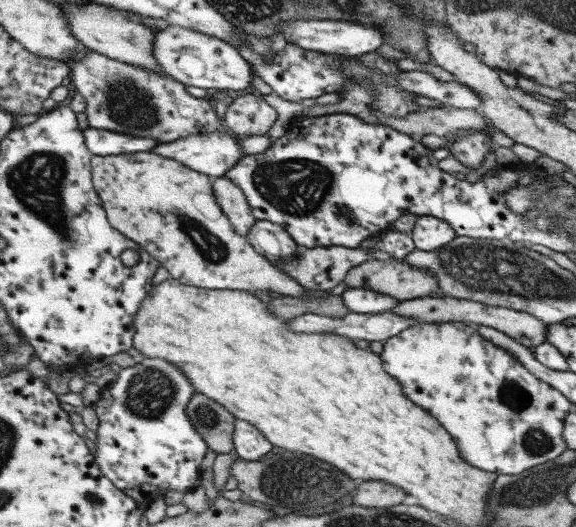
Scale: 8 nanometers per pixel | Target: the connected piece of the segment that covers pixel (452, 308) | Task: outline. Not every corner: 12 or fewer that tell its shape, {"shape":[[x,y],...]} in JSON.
{"shape":[[452,296],[402,300],[392,313],[501,331],[524,347],[546,342],[529,313]]}

